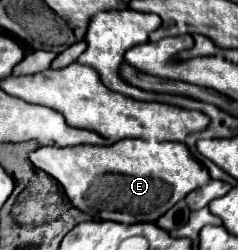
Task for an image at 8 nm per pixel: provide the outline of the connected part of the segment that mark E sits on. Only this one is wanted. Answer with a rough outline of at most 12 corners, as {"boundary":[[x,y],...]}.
{"boundary":[[184,143],[38,147],[80,211],[154,223],[210,173]]}

